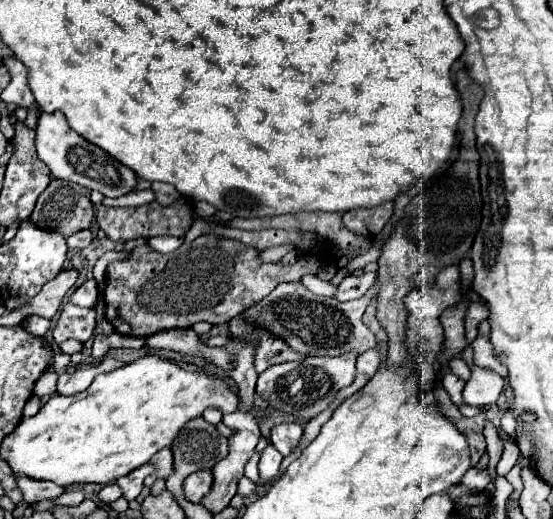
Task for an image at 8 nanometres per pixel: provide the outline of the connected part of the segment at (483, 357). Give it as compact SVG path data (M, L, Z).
M479 336L475 338L475 342L471 344L473 350L475 350L475 364L481 366L481 368L487 368L491 372L497 372L499 376L505 378L505 366L501 362L497 362L497 358L493 358L493 346L489 342L489 336Z

